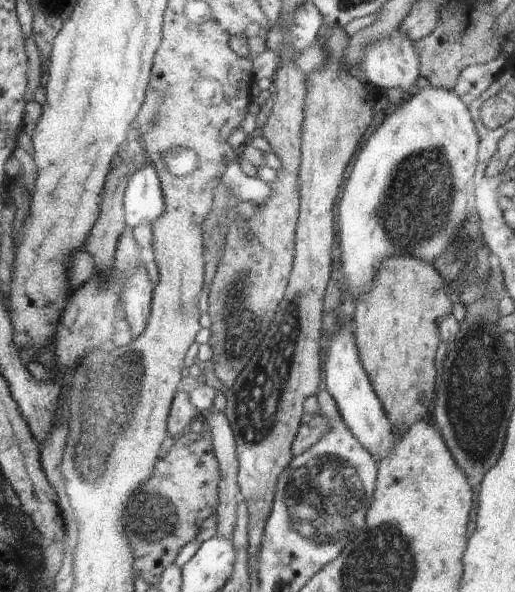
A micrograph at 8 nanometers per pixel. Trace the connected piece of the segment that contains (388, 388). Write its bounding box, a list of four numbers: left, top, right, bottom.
[352,255,453,437]

